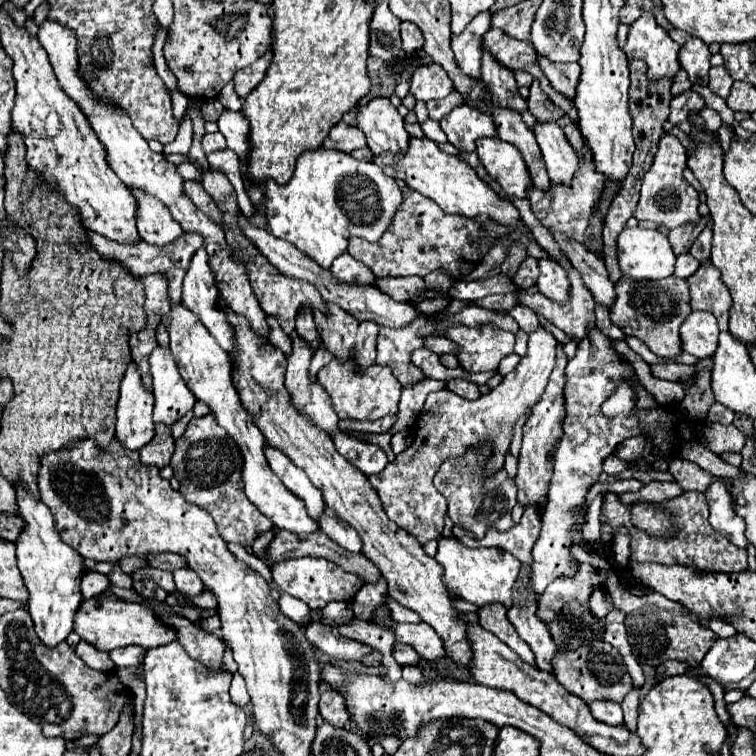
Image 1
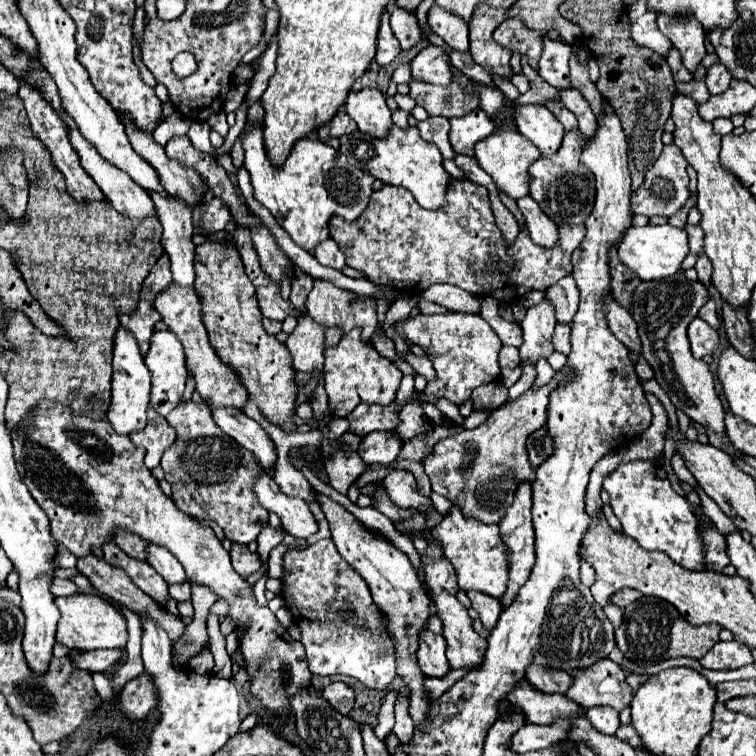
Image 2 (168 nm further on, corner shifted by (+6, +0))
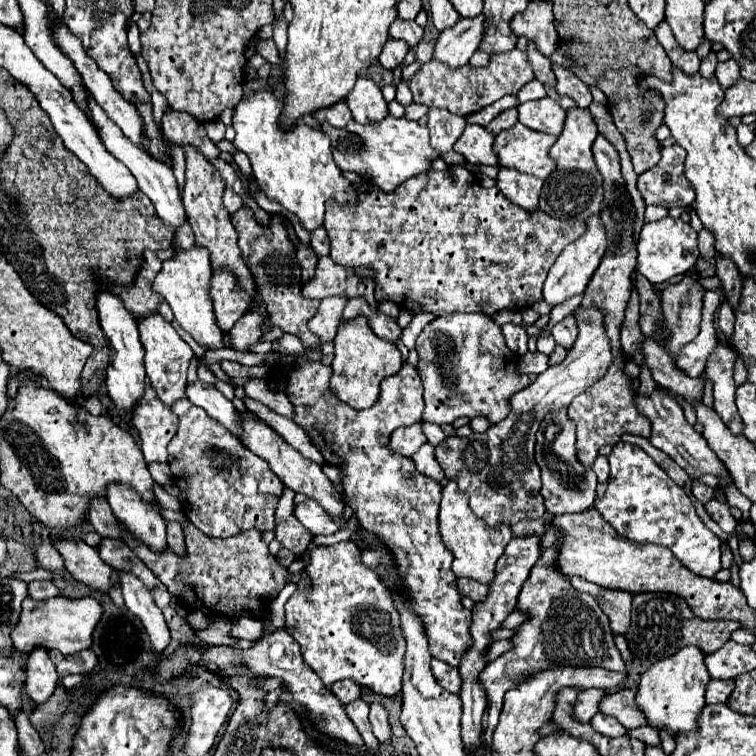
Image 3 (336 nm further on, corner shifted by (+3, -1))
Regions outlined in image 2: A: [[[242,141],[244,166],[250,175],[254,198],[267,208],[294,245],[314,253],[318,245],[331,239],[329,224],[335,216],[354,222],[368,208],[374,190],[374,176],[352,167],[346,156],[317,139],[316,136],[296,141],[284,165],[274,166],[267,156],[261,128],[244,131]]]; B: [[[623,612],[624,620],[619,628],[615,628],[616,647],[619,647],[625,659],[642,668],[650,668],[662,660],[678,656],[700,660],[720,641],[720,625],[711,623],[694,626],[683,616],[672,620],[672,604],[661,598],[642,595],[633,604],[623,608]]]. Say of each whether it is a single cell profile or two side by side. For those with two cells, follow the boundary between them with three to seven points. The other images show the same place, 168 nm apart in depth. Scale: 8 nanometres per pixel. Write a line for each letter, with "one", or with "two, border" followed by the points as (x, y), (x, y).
A: one
B: one

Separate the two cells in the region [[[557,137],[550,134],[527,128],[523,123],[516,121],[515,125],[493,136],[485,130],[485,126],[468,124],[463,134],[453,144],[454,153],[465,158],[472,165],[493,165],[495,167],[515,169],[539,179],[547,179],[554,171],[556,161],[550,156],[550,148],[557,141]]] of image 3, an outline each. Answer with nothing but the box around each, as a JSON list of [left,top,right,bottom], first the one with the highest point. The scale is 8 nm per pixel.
[[494,121,557,180],[452,124,500,167]]

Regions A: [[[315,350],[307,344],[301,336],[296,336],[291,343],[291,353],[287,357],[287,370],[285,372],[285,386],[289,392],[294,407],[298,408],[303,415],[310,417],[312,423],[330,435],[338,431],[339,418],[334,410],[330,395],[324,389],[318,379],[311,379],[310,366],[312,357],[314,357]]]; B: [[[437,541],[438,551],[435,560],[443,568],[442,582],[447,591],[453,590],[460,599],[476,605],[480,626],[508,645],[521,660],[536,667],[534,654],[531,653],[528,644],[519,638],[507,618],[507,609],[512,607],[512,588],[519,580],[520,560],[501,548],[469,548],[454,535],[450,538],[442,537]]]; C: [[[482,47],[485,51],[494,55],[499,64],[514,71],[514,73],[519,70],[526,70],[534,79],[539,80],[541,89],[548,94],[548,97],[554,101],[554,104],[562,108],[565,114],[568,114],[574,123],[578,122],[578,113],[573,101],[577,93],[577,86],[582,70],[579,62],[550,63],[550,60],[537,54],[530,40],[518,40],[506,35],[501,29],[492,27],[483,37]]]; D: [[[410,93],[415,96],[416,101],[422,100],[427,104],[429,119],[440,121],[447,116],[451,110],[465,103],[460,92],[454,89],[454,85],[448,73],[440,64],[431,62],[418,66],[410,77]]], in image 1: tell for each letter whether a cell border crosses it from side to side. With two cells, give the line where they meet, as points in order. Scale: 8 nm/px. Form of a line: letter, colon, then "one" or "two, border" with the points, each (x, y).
A: one
B: two, border (478, 609), (492, 601), (502, 603), (506, 609)
C: two, border (539, 55), (537, 57), (539, 67), (549, 84), (562, 96), (572, 101)
D: two, border (454, 90), (444, 97), (429, 99), (426, 102)

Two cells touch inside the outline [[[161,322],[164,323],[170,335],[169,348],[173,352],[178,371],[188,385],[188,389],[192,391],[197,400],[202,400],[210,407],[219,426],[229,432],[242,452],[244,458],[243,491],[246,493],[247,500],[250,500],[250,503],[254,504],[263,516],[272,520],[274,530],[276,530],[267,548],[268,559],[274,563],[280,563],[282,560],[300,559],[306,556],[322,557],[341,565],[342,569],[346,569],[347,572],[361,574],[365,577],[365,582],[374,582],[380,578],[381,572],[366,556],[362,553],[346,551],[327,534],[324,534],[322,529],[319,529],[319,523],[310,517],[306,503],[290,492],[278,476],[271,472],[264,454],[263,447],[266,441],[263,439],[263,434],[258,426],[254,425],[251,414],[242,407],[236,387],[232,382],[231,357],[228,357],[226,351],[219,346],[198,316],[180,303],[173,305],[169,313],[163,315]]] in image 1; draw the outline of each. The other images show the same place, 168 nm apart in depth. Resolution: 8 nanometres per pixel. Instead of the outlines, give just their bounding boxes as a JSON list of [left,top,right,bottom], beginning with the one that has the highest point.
[[162,304,319,533],[267,529,381,582]]

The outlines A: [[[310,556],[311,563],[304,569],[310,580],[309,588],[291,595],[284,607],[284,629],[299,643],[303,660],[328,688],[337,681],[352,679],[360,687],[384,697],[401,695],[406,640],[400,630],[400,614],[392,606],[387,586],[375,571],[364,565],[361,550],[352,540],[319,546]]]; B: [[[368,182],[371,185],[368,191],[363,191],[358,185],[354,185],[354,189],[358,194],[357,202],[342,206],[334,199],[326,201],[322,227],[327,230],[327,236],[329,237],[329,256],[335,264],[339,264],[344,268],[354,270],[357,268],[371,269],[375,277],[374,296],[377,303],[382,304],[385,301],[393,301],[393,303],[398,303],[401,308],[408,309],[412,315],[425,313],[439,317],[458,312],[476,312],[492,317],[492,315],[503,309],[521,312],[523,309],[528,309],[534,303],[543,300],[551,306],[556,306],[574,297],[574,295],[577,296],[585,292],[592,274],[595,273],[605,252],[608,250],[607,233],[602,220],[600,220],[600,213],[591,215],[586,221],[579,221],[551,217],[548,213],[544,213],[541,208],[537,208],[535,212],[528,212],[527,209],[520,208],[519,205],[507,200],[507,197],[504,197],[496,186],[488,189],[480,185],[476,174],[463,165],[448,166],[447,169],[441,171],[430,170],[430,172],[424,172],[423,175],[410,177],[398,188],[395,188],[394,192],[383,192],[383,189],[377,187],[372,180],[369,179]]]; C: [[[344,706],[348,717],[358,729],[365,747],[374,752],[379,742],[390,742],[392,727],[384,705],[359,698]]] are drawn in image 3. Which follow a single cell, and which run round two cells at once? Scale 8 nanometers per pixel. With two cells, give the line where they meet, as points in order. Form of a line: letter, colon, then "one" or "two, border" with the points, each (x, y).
A: one
B: two, border (584, 221), (585, 228), (581, 235), (556, 257), (548, 270), (542, 286), (544, 299)
C: two, border (369, 702), (367, 718), (370, 722), (372, 733), (378, 742)

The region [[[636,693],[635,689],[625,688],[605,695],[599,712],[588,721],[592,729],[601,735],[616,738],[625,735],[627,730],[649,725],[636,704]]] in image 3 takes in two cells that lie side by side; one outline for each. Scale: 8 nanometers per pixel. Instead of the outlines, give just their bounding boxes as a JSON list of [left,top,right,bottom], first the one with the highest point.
[[599,688,649,730],[588,712,627,737]]

